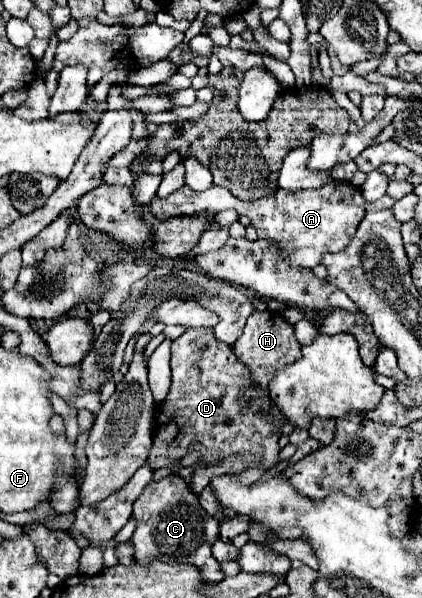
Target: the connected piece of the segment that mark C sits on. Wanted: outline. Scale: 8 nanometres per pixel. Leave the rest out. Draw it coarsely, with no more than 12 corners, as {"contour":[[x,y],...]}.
{"contour":[[180,476],[134,500],[134,558],[226,578],[210,552],[218,520]]}

